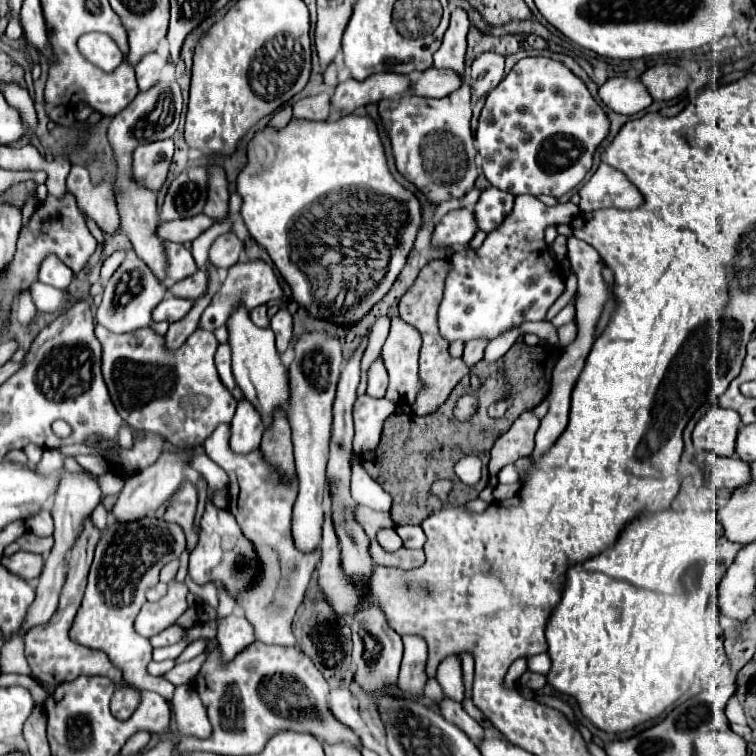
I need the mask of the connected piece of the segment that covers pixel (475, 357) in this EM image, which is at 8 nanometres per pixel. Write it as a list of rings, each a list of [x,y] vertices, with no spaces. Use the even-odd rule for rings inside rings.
[[[469,341],[469,343],[465,345],[465,353],[463,353],[465,363],[471,367],[471,365],[475,365],[477,361],[481,361],[487,345],[489,345],[489,341]]]

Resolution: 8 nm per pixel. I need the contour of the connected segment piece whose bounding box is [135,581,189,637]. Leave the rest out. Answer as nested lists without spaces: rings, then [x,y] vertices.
[[[171,581],[165,597],[155,603],[145,603],[135,619],[135,629],[143,637],[151,637],[169,625],[173,625],[187,609],[187,585],[183,581]]]

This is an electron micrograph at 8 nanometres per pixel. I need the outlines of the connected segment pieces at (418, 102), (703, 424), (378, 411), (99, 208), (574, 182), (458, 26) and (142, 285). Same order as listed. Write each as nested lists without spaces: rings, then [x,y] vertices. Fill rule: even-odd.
[[[465,81],[443,99],[385,99],[379,103],[379,117],[391,141],[397,171],[411,181],[431,205],[461,199],[475,185],[481,169],[475,163],[477,151],[471,133],[471,93]]]
[[[713,407],[693,429],[695,449],[705,449],[719,457],[731,457],[735,453],[739,423],[741,417],[733,409]]]
[[[367,395],[357,397],[353,405],[353,425],[355,425],[353,451],[355,453],[365,453],[377,447],[383,421],[391,413],[395,413],[395,405],[389,399],[373,399]]]
[[[75,165],[67,177],[67,191],[75,195],[79,209],[95,219],[101,231],[109,235],[119,231],[117,205],[113,199],[113,187],[109,183],[91,185],[89,171],[81,165]]]
[[[525,57],[487,95],[475,131],[481,169],[487,181],[513,195],[551,195],[559,199],[577,187],[593,167],[597,147],[609,135],[609,119],[603,107],[591,97],[585,83],[563,63],[547,57]]]
[[[455,7],[451,11],[451,23],[445,33],[445,39],[441,43],[441,49],[433,55],[437,61],[437,67],[455,69],[465,79],[465,47],[467,47],[467,31],[469,31],[469,17],[467,11],[461,7]]]
[[[129,253],[127,259],[119,265],[119,269],[111,275],[109,283],[105,285],[103,299],[95,317],[97,317],[97,323],[101,323],[113,333],[135,331],[151,323],[153,307],[165,297],[167,297],[167,289],[163,289],[163,285],[155,281],[155,275],[151,273],[151,269],[135,253]]]

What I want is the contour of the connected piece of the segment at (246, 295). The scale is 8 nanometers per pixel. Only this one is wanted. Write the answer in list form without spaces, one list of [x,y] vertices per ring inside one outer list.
[[[263,259],[239,261],[237,265],[233,265],[229,269],[227,279],[223,281],[221,289],[213,297],[211,305],[205,309],[205,313],[203,313],[203,317],[199,321],[199,327],[213,331],[213,329],[225,325],[225,321],[229,319],[229,315],[231,315],[231,311],[235,309],[237,303],[243,303],[247,309],[253,309],[253,307],[263,305],[263,303],[269,303],[269,301],[279,301],[281,297],[283,297],[283,289],[279,285],[277,275],[275,275],[275,271],[273,271],[271,265],[267,265]]]

